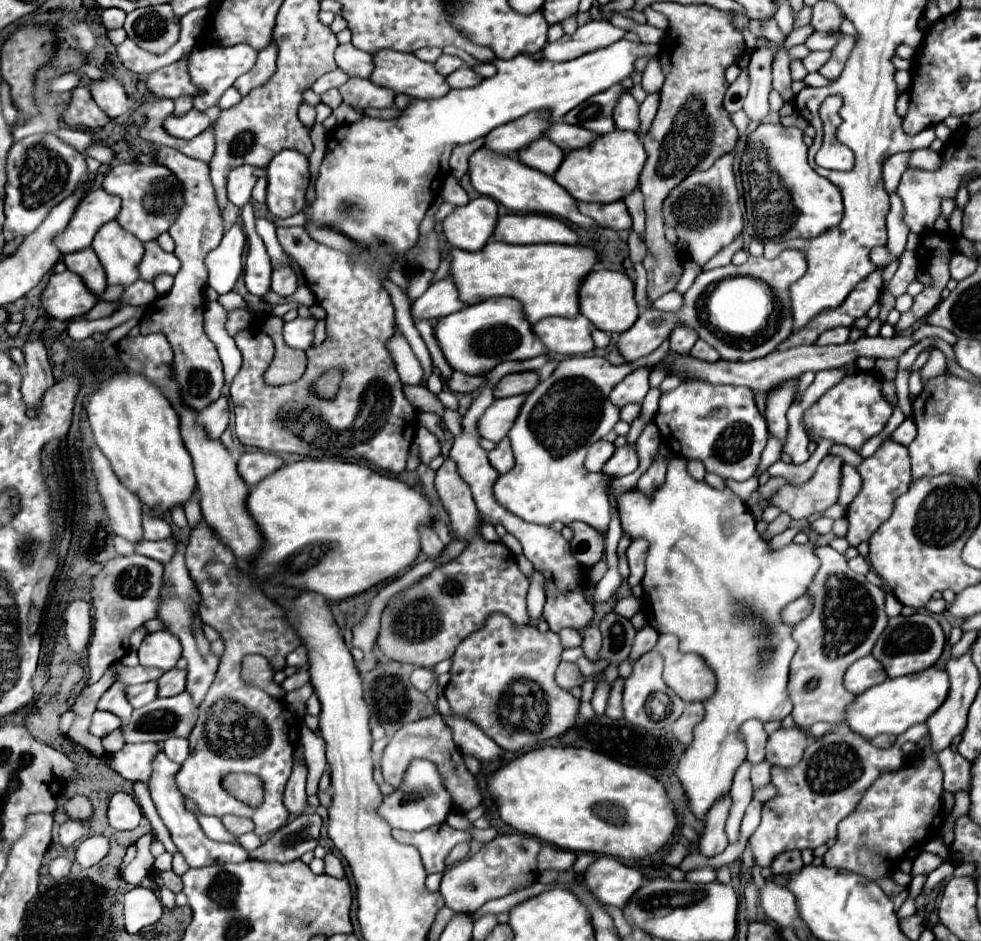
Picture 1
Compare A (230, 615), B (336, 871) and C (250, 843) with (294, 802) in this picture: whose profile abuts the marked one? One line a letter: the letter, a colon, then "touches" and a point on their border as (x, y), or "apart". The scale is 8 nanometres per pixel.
A: touches (285, 787)
B: apart
C: apart

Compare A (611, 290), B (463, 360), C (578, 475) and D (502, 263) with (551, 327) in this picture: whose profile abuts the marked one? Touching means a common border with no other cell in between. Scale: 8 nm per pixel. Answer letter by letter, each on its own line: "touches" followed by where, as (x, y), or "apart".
A: touches (587, 319)
B: touches (540, 339)
C: touches (574, 355)
D: touches (556, 316)

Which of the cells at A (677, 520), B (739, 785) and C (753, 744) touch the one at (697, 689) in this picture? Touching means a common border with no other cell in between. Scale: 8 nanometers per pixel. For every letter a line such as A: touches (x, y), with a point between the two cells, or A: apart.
A: touches (700, 655)
B: apart
C: apart

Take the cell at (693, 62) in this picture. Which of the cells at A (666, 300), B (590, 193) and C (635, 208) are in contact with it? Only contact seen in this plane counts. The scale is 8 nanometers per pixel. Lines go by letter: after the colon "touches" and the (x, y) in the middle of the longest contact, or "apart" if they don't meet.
A: touches (661, 295)
B: touches (645, 161)
C: touches (643, 209)

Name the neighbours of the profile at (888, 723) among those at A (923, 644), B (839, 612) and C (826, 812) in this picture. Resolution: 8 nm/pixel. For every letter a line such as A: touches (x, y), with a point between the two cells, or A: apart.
A: touches (911, 673)
B: touches (846, 708)
C: touches (858, 733)

